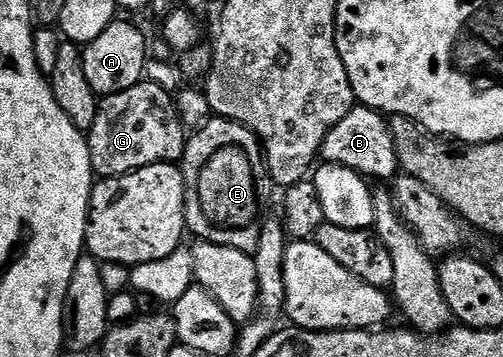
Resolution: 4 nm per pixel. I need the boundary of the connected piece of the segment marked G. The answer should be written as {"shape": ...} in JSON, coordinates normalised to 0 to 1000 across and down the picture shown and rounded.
{"shape":[[[286,221],[274,238],[256,244],[256,255],[241,255],[233,266],[203,275],[193,311],[193,333],[185,333],[185,356],[171,375],[181,448],[181,482],[191,499],[239,496],[250,485],[272,479],[298,462],[356,457],[372,417],[374,364],[364,359],[364,336],[348,308],[348,275],[338,258],[312,232]]]}

